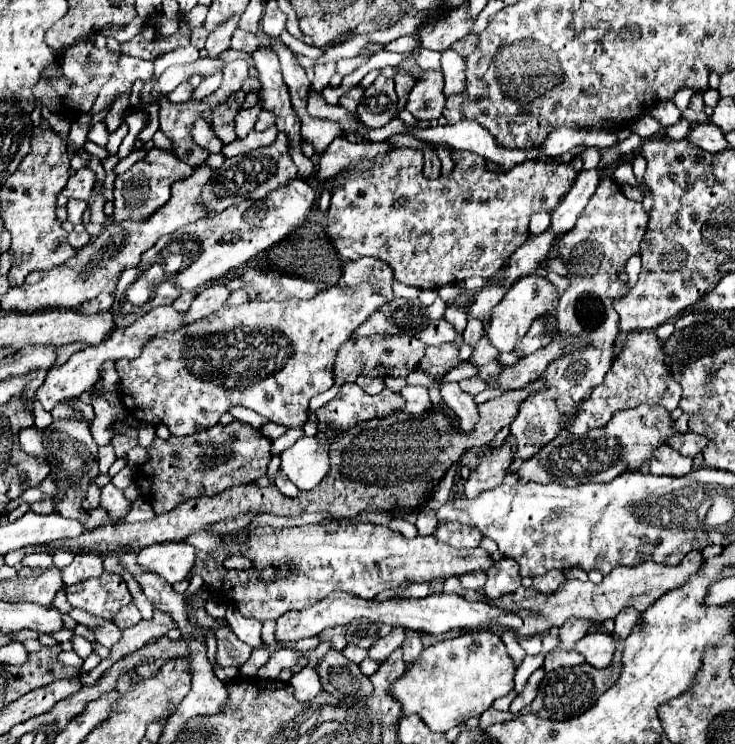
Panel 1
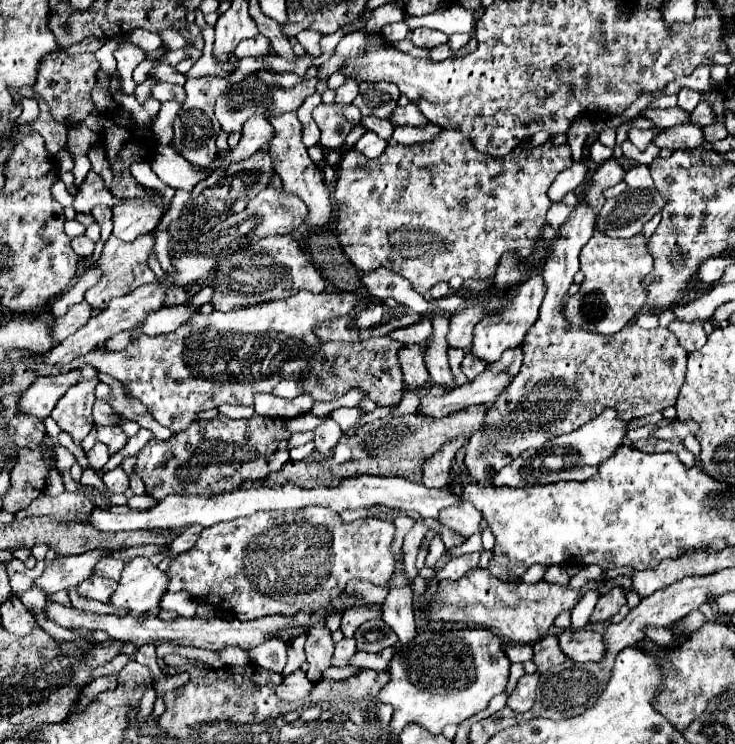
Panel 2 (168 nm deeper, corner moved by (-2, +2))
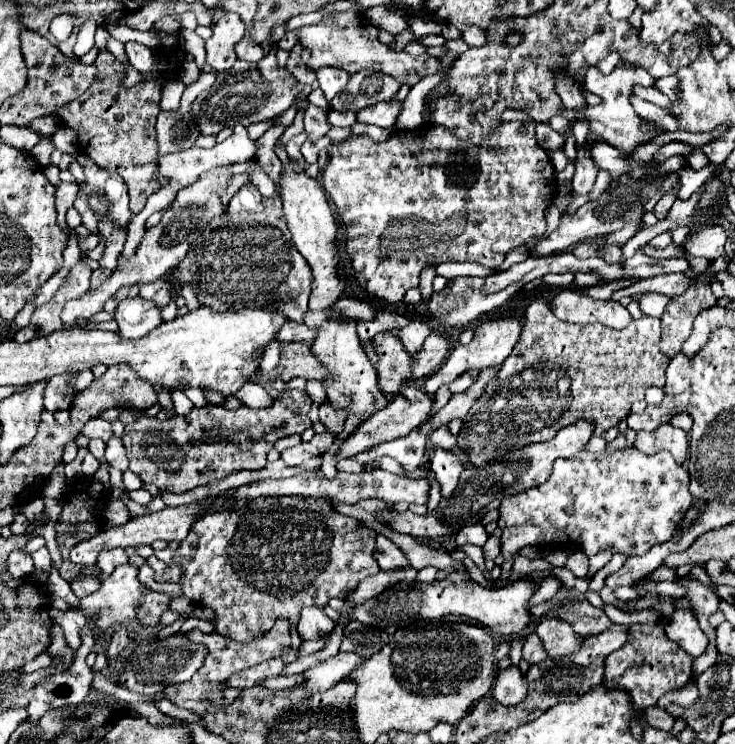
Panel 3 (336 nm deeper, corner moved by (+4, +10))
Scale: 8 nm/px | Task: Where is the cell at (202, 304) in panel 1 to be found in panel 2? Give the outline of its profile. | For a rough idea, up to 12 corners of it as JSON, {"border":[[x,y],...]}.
{"border":[[162,307],[144,319],[146,335],[172,333],[200,307]]}

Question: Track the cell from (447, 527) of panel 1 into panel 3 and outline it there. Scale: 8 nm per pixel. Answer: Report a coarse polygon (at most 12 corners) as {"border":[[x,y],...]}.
{"border":[[434,449],[430,469],[442,497],[454,493],[462,463],[446,449]]}

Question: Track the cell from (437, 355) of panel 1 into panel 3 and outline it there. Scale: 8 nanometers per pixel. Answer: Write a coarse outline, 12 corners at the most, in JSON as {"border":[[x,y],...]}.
{"border":[[378,333],[378,387],[398,393],[410,377],[410,355],[392,333]]}

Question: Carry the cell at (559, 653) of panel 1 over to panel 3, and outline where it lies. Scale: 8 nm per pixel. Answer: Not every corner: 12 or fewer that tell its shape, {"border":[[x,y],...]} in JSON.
{"border":[[538,635],[526,637],[522,659],[538,663],[546,659]]}

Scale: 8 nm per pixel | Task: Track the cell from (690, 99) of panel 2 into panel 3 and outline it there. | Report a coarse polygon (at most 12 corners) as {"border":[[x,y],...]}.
{"border":[[678,77],[656,79],[654,87],[670,97],[678,101]]}

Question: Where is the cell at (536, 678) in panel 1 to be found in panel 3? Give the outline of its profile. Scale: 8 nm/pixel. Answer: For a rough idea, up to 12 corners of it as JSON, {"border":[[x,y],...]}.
{"border":[[516,665],[496,673],[492,697],[518,705],[528,691]]}

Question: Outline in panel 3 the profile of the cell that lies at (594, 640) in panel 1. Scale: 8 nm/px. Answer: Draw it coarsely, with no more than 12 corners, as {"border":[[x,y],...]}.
{"border":[[546,617],[536,635],[548,657],[578,651],[582,639],[566,621]]}

